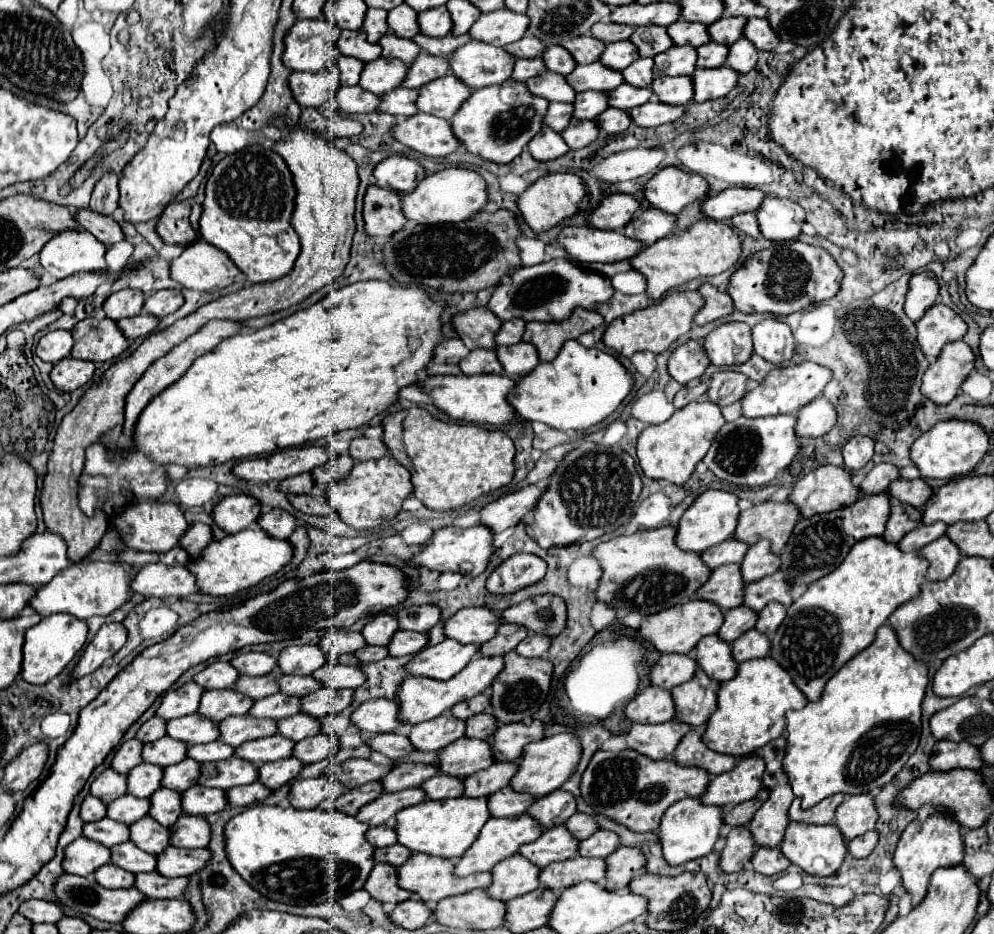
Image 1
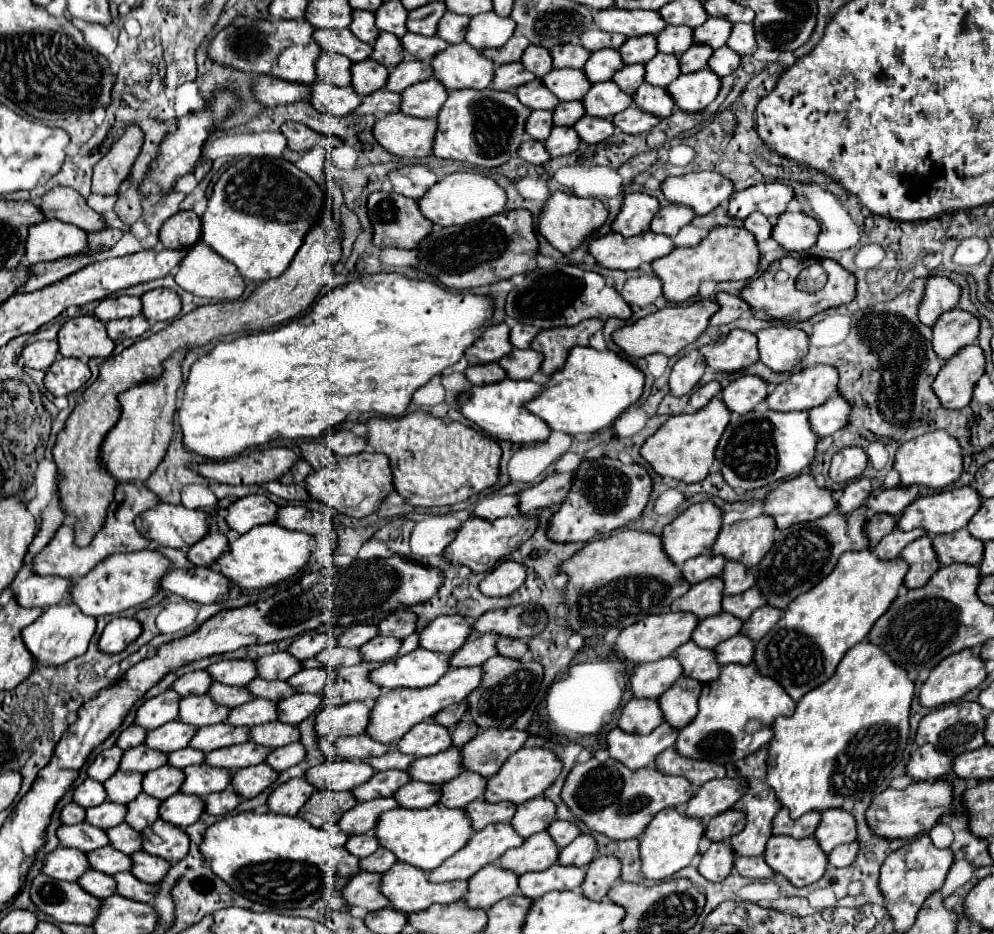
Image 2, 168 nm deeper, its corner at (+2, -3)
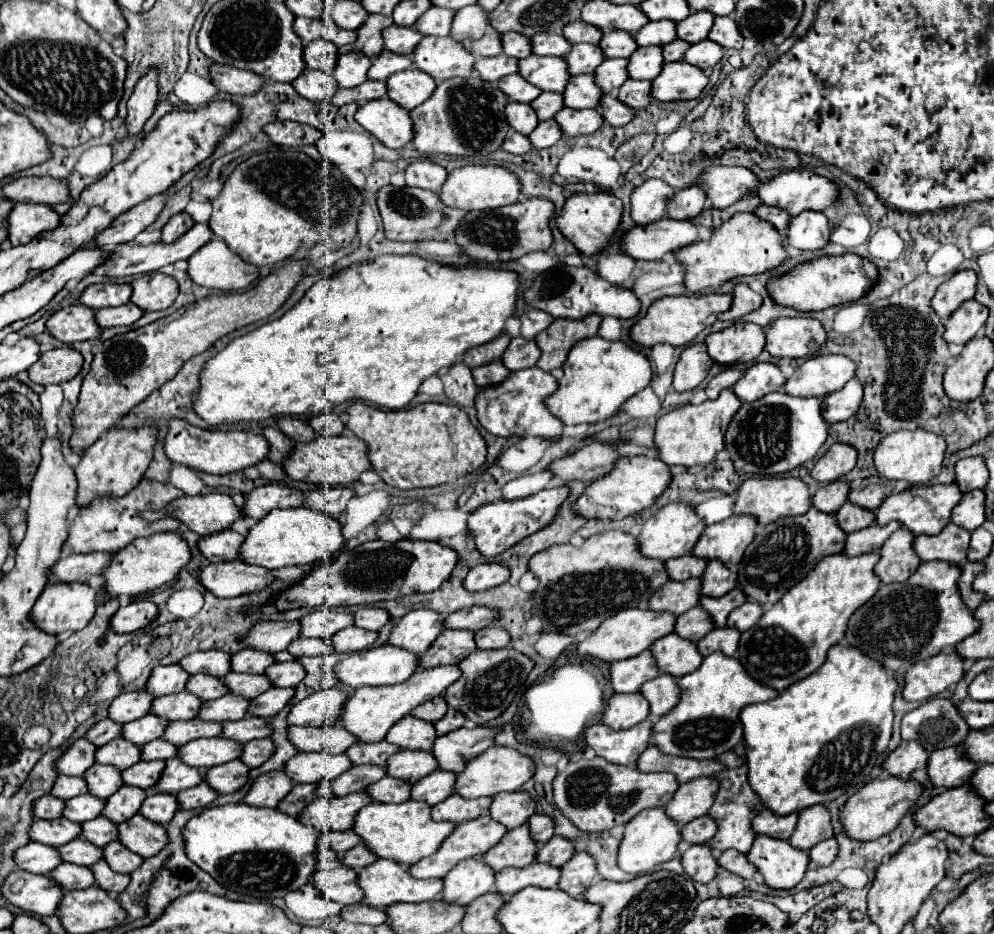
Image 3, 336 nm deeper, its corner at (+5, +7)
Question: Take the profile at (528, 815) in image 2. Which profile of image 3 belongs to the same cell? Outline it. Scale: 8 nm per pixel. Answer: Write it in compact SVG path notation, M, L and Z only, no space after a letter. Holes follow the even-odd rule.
M507 792L507 794L497 794L489 806L491 818L503 824L507 830L513 830L529 820L529 816L535 814L535 802L533 798L523 792Z

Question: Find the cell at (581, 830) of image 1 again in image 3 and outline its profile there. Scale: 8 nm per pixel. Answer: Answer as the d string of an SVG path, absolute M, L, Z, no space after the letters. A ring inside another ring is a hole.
M535 814L529 818L529 832L535 844L545 844L553 838L553 820L543 814Z

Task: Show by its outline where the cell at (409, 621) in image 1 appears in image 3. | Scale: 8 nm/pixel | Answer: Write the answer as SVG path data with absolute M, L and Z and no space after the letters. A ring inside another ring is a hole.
M361 608L353 614L353 618L355 618L357 628L365 628L365 630L373 630L373 632L377 632L379 628L383 628L389 622L389 614L381 608Z

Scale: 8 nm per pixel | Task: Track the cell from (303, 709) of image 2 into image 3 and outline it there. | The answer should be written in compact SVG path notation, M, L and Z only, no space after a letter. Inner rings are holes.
M269 688L269 692L263 692L261 696L249 700L249 716L275 716L293 698L293 692L293 688Z

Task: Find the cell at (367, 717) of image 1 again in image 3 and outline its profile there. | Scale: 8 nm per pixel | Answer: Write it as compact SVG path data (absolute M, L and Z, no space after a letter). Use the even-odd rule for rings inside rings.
M339 688L315 692L313 696L307 696L305 700L291 706L287 722L299 726L331 726L333 720L339 718L345 700L347 692Z

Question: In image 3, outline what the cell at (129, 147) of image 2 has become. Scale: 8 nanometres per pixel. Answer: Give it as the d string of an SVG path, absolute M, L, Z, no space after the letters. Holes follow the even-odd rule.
M153 68L151 72L147 72L135 86L135 92L131 94L129 102L127 102L127 132L129 134L139 134L143 130L143 124L151 118L155 106L157 106L157 98L159 98L159 88L157 88L157 76L159 70Z

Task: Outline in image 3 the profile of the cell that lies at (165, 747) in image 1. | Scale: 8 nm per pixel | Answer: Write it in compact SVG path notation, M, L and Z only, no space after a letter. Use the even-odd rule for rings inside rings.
M121 738L111 740L109 744L97 748L97 752L95 752L97 764L109 764L109 766L115 766L119 770L125 770L139 760L141 760L139 748L135 744L129 744L129 742L121 740Z

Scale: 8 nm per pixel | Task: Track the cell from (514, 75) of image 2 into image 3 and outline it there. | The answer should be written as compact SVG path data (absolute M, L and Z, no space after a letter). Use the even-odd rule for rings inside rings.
M501 54L495 58L477 58L473 64L473 70L479 74L481 80L485 82L497 82L507 74L517 72L517 60Z

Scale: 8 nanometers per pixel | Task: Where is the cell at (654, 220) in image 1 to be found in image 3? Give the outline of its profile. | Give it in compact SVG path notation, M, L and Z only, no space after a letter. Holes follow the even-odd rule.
M693 184L689 188L683 188L669 202L669 208L667 208L669 216L675 220L693 220L705 208L705 200L707 200L707 196L701 186Z

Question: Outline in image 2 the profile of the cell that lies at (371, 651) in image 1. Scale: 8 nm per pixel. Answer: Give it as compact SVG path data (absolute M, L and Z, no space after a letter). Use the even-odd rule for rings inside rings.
M330 646L328 650L324 650L322 654L318 654L318 660L324 662L326 668L340 668L340 666L354 666L360 664L364 658L360 654L360 650L352 650L352 648L342 648L342 646Z

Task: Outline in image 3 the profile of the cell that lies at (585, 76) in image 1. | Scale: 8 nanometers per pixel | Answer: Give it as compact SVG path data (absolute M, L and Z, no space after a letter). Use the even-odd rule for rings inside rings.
M531 54L525 60L519 60L519 74L539 90L549 90L549 92L563 92L565 84L569 82L565 60L555 56Z

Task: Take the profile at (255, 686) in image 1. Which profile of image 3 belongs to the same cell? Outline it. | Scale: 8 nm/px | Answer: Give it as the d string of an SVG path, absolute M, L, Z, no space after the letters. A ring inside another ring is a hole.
M209 674L189 676L189 684L185 684L185 690L195 694L197 698L201 698L203 702L209 702L209 700L215 700L215 698L227 694L223 682L215 676L209 676Z

